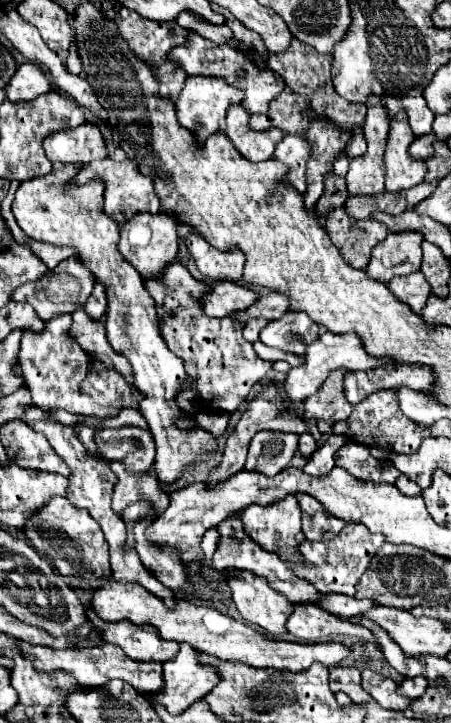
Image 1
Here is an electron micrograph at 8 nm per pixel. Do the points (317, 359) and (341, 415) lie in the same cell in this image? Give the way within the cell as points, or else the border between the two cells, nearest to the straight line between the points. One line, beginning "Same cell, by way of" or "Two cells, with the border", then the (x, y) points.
Two cells, with the border (302, 405), (307, 400), (307, 397), (318, 392), (319, 387), (327, 380), (331, 371), (345, 368), (350, 372)

